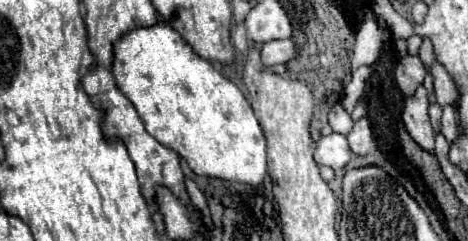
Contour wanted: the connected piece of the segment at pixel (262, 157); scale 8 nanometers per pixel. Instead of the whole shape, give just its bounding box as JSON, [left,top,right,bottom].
[114,24,268,186]

